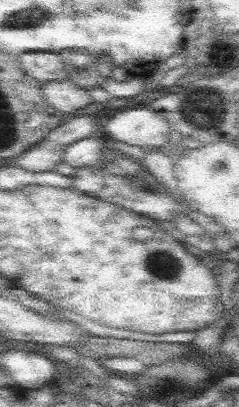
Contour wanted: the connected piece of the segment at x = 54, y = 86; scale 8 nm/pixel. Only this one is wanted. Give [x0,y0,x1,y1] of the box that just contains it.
[42,77,94,112]

